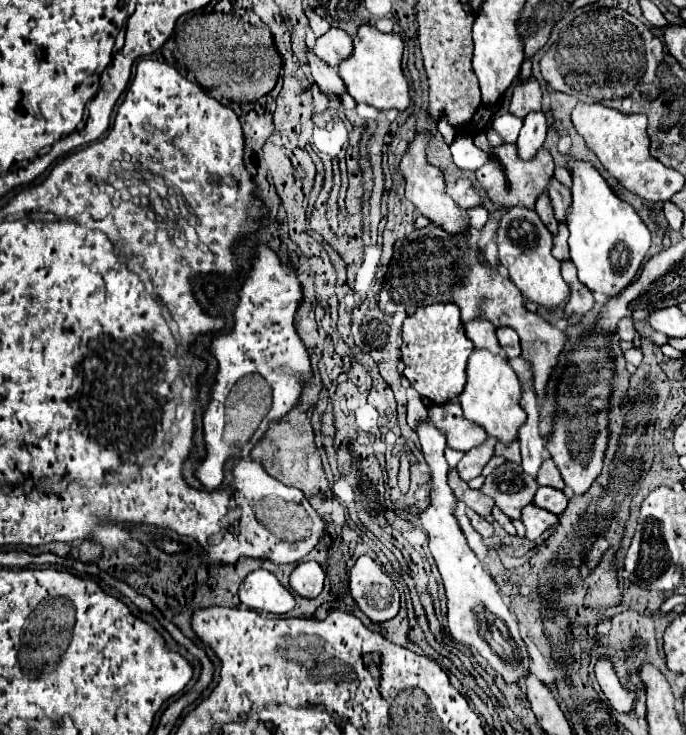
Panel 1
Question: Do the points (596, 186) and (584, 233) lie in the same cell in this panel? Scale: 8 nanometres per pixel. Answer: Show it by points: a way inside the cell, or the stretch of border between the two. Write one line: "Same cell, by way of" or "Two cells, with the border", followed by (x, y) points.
Same cell, by way of (594, 225)

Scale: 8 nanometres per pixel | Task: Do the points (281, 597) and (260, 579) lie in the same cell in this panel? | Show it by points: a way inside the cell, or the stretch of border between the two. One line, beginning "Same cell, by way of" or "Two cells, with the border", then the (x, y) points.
Same cell, by way of (271, 590)

